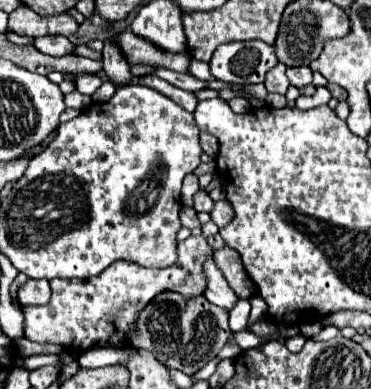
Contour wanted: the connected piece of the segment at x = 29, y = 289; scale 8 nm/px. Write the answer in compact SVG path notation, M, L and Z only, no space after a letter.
M26 280L18 288L18 302L26 304L46 304L50 300L50 284L46 280Z

